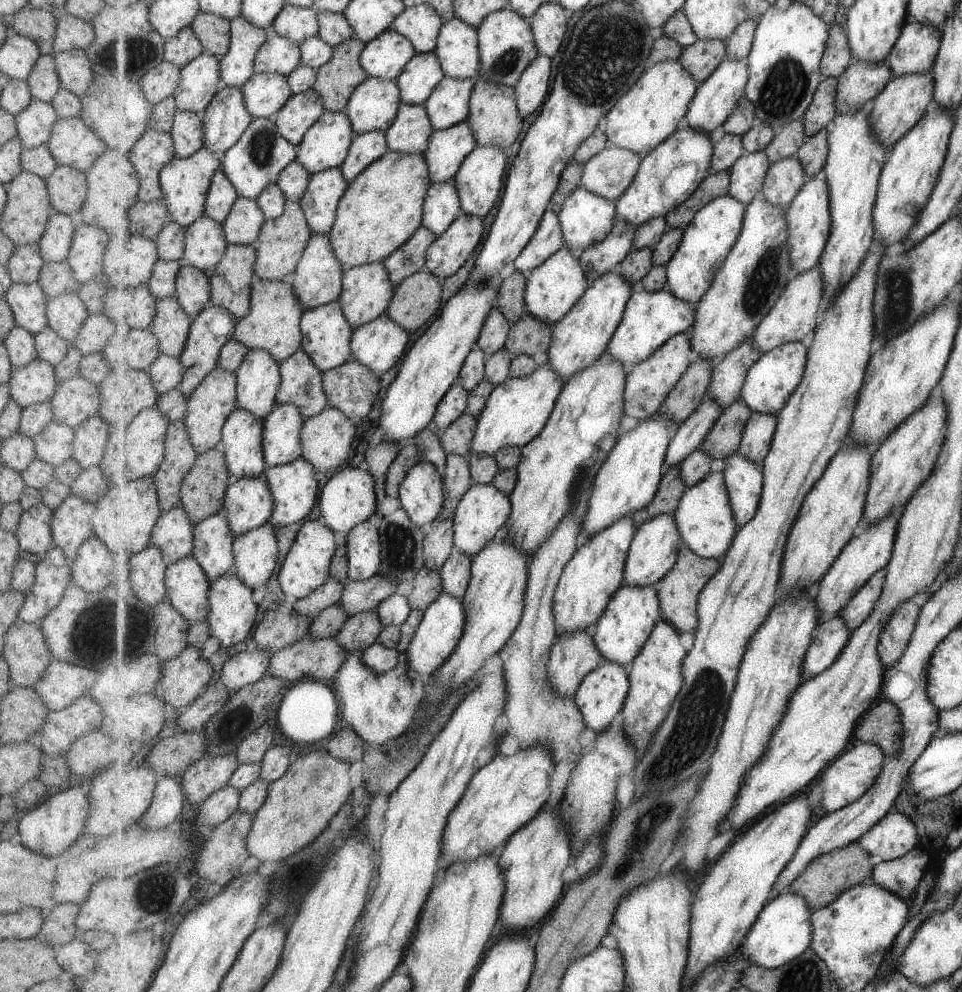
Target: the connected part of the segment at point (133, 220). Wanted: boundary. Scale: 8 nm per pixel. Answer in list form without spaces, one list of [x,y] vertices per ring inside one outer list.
[[[165,198],[161,201],[144,203],[137,200],[128,212],[129,233],[156,240],[163,227],[174,220]]]

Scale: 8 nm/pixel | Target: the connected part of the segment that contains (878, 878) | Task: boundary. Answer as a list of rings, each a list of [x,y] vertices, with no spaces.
[[[917,846],[913,852],[900,859],[876,860],[872,880],[911,903],[931,861],[929,854]]]

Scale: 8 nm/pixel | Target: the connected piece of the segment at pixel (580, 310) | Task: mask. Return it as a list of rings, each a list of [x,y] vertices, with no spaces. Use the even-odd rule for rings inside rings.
[[[617,271],[603,275],[590,284],[582,300],[557,325],[552,334],[548,352],[550,367],[566,382],[595,364],[608,350],[617,327],[623,320],[627,303],[632,298],[632,284]]]

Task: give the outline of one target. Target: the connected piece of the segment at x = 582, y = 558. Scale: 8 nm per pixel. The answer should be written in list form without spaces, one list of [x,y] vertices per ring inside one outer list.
[[[630,515],[589,540],[582,541],[580,549],[564,568],[554,595],[554,613],[559,636],[581,631],[593,632],[596,622],[608,610],[613,595],[624,586],[625,565],[636,532],[633,515]]]

